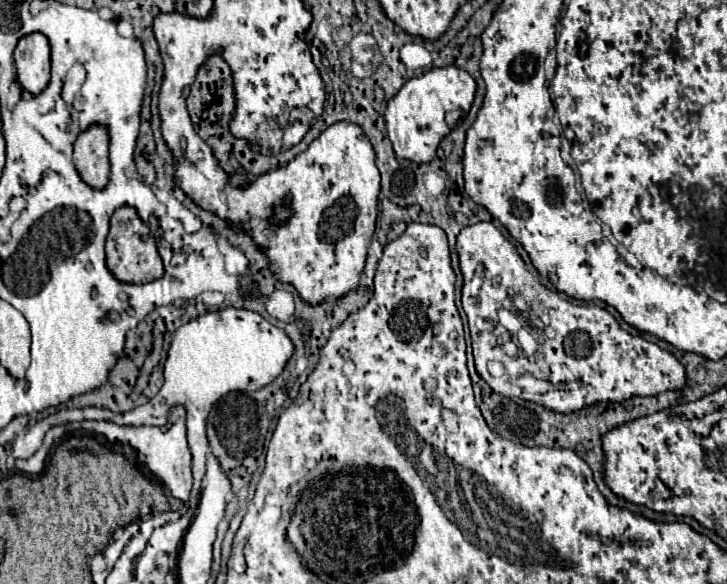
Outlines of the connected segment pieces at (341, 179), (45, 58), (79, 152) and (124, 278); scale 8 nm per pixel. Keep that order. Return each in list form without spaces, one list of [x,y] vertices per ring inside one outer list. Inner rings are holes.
[[[160,115],[160,121],[162,121],[162,123],[160,123],[162,137],[164,137],[166,145],[170,147],[172,157],[174,157],[174,161],[176,161],[174,183],[176,183],[176,185],[184,191],[184,195],[188,195],[188,197],[190,197],[198,207],[202,207],[202,209],[206,209],[206,211],[212,211],[216,217],[224,219],[228,225],[232,225],[232,223],[236,223],[236,221],[248,223],[248,229],[250,229],[250,235],[252,235],[252,239],[254,239],[254,243],[256,243],[256,245],[266,253],[268,263],[270,263],[270,269],[272,269],[274,277],[276,277],[280,283],[290,283],[290,285],[294,285],[294,289],[298,291],[300,299],[302,299],[304,303],[308,303],[308,305],[320,305],[322,301],[330,301],[330,303],[334,303],[336,299],[340,299],[340,297],[344,297],[344,295],[356,291],[358,281],[360,281],[360,273],[362,273],[362,269],[364,269],[366,251],[368,251],[368,245],[370,245],[370,241],[372,241],[374,225],[377,223],[378,193],[380,193],[380,173],[378,173],[376,167],[370,167],[370,149],[372,149],[372,147],[370,147],[370,141],[366,139],[364,131],[362,131],[358,125],[354,125],[354,123],[346,123],[346,121],[334,123],[332,127],[328,127],[326,131],[322,131],[322,135],[320,135],[318,139],[314,139],[314,141],[310,143],[310,147],[308,147],[304,153],[300,153],[296,159],[292,159],[288,165],[284,165],[284,167],[280,167],[280,169],[274,169],[274,171],[268,171],[266,175],[260,175],[260,177],[252,183],[252,187],[242,187],[242,191],[238,191],[238,189],[232,189],[232,187],[228,185],[228,181],[226,181],[226,173],[222,173],[222,169],[218,167],[218,163],[216,163],[216,159],[214,159],[214,155],[212,155],[212,149],[208,149],[208,145],[206,145],[206,143],[196,135],[192,123],[174,123],[174,115]],[[282,203],[292,211],[292,215],[290,215],[284,223],[276,225],[276,235],[274,235],[274,237],[266,237],[266,235],[264,235],[264,237],[256,237],[256,235],[260,233],[260,229],[264,229],[264,227],[268,225],[268,221],[270,221],[270,217],[272,217],[272,209],[274,209],[276,205],[282,205]]]
[[[42,33],[20,39],[16,51],[16,81],[24,91],[38,95],[50,81],[50,45]]]
[[[94,125],[78,135],[74,143],[74,165],[82,181],[92,189],[104,189],[110,175],[108,163],[108,133]]]
[[[130,207],[117,209],[110,219],[108,239],[106,239],[106,265],[110,273],[122,283],[150,283],[164,275],[162,259],[156,249],[156,239],[148,225]]]

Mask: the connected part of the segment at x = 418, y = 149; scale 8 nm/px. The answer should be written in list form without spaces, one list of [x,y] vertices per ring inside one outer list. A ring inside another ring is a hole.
[[[458,67],[432,69],[420,77],[406,81],[404,87],[390,99],[384,115],[388,137],[392,141],[396,157],[414,163],[430,163],[436,157],[440,141],[450,133],[444,115],[452,109],[470,111],[474,95],[476,95],[474,79],[470,77],[470,73]]]

